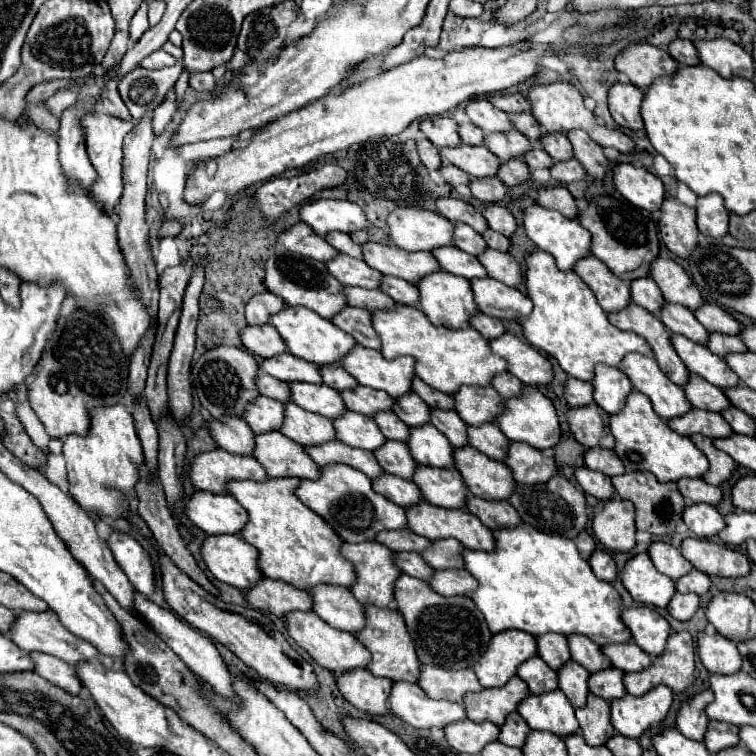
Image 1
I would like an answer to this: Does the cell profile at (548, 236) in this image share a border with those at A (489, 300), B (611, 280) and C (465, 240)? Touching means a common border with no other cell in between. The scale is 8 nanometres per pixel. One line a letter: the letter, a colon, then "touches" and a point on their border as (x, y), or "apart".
A: apart
B: touches (580, 258)
C: apart

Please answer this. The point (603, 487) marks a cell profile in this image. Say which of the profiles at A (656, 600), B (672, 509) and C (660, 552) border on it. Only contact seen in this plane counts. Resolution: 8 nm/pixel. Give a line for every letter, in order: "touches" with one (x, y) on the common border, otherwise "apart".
A: apart
B: touches (612, 486)
C: apart

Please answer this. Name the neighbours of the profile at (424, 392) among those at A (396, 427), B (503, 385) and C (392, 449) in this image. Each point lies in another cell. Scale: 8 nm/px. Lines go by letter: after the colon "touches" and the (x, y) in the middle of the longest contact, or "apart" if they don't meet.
A: apart
B: apart
C: apart

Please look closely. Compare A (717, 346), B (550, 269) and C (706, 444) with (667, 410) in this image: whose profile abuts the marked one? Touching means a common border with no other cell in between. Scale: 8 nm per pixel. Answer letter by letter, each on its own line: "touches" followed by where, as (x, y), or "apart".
A: apart
B: touches (634, 352)
C: apart

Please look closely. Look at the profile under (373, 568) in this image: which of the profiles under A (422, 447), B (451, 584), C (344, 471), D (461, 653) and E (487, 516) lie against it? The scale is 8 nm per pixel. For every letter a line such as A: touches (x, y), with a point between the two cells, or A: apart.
A: apart
B: apart
C: touches (357, 542)
D: touches (393, 587)
E: apart

